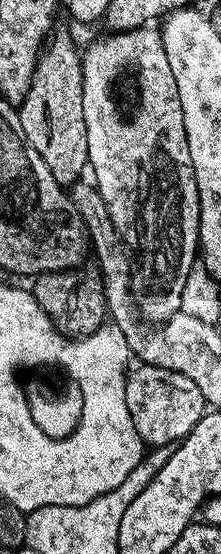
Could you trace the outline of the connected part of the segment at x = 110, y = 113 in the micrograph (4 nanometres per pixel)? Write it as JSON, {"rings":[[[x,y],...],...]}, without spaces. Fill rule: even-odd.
{"rings":[[[157,28],[129,29],[126,33],[110,33],[105,36],[92,42],[82,53],[84,123],[88,123],[90,160],[88,169],[91,174],[94,172],[93,184],[108,207],[114,229],[135,257],[130,286],[134,299],[138,302],[138,311],[143,318],[161,323],[167,321],[173,313],[179,312],[182,292],[200,253],[200,199],[184,131],[182,91],[176,83],[176,75],[172,75],[162,34]],[[118,65],[135,65],[138,68],[138,106],[131,117],[125,117],[121,107],[114,102],[113,89],[114,80],[118,77]]]}

